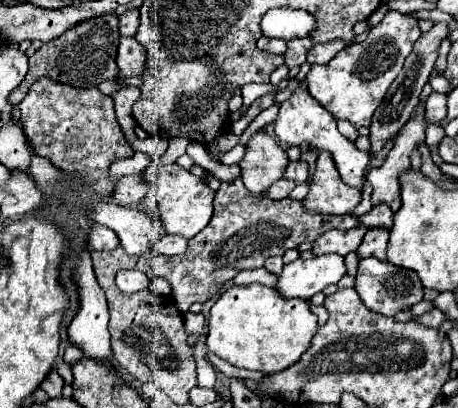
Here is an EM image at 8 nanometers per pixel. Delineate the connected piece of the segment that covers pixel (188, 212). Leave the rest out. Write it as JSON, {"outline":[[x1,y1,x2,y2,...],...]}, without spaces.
{"outline":[[177,163,159,167,159,173,157,173,155,181,151,181,151,191,145,197,145,203,149,207,153,207,153,197,155,197,155,205,159,209,159,215,161,215,161,221,163,221,163,227,165,227,167,233,191,239,203,227,207,227,207,223,211,221,215,191,201,181,203,181,201,177,191,175,189,171,181,169]]}

